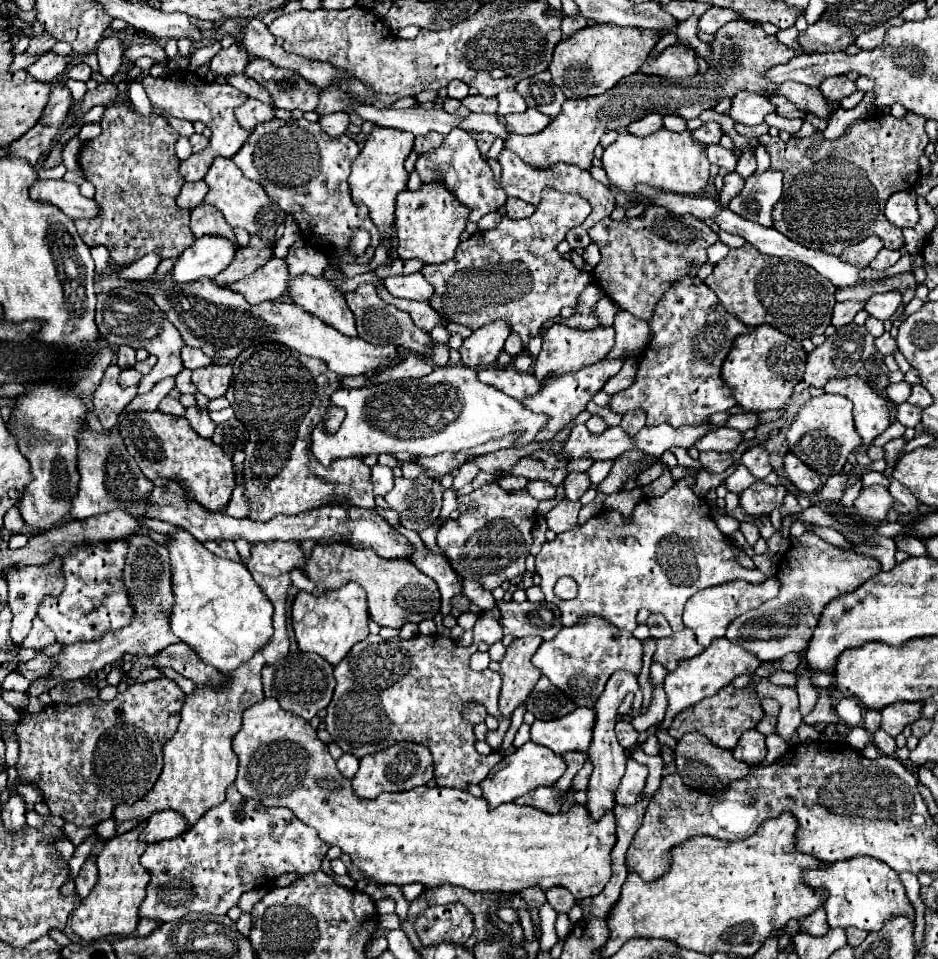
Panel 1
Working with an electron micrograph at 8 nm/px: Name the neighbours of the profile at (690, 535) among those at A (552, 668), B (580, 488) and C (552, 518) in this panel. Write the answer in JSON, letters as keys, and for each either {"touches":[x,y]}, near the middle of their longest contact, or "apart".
{"A":{"touches":[601,618]},"B":"apart","C":{"touches":[567,529]}}

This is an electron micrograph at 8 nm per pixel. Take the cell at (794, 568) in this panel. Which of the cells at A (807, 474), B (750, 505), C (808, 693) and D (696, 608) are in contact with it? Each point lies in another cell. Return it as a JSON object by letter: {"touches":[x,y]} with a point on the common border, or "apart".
{"A":"apart","B":"apart","C":"apart","D":{"touches":[738,616]}}

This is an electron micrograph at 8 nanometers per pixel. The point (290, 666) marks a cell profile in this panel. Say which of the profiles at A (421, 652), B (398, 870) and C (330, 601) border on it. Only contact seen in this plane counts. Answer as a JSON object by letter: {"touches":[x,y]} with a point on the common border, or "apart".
{"A":{"touches":[334,687]},"B":{"touches":[286,709]},"C":{"touches":[318,655]}}

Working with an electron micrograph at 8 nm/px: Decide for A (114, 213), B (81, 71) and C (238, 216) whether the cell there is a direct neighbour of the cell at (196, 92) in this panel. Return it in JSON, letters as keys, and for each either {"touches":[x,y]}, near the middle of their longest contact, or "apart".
{"A":{"touches":[179,173]},"B":"apart","C":{"touches":[212,162]}}

